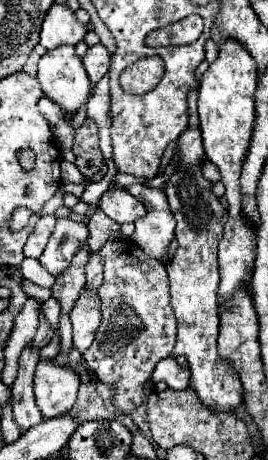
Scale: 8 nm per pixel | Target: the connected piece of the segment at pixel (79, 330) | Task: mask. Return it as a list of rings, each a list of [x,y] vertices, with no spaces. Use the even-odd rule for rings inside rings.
[[[84,289],[74,305],[74,311],[70,313],[70,321],[74,327],[74,347],[80,353],[84,353],[92,345],[100,319],[102,319],[102,315],[100,315],[98,295]]]

